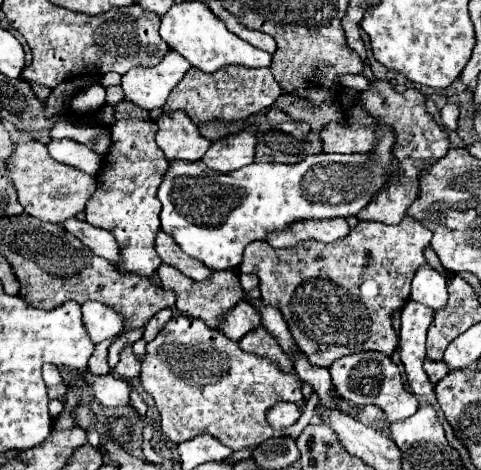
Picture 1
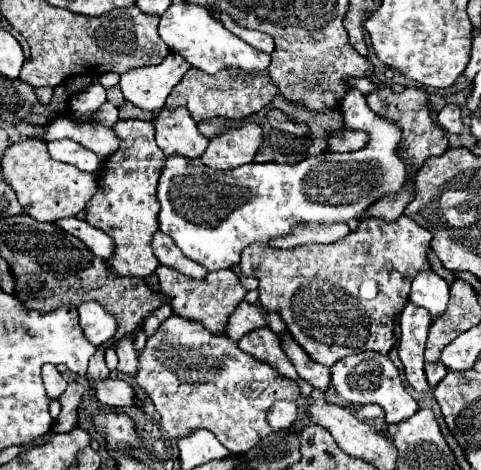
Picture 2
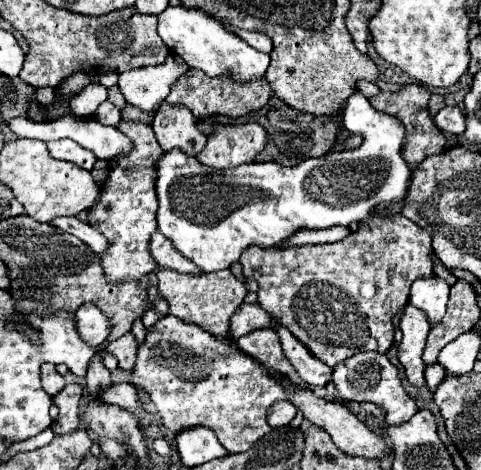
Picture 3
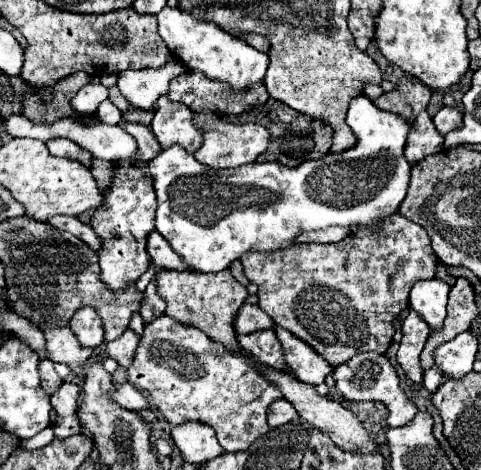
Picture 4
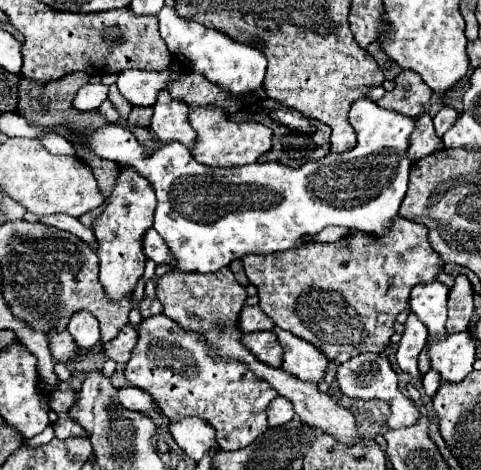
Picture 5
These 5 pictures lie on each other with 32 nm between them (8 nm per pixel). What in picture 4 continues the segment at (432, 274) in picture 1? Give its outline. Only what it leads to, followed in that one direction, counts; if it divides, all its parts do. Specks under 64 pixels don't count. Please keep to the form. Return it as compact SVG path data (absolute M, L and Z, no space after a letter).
M438 278L420 280L410 290L410 306L420 312L420 316L432 330L443 326L447 314L448 292L450 286Z

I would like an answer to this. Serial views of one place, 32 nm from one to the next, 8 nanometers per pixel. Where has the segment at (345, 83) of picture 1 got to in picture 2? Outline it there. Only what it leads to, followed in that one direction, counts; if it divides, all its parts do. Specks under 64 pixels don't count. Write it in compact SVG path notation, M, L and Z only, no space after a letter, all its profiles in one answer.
M354 78L354 80L348 80L348 84L352 88L356 88L356 90L360 90L362 94L370 94L370 92L376 90L376 84L372 80L368 80L368 78Z

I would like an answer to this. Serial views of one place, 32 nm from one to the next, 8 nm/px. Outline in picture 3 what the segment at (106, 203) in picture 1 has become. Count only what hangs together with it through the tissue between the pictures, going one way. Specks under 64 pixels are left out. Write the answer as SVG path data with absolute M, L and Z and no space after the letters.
M124 122L116 126L124 136L132 140L132 152L128 156L114 156L108 166L110 174L108 180L100 188L100 196L96 204L88 210L88 224L94 226L110 240L108 252L102 256L102 268L108 280L126 280L126 278L142 278L156 268L156 260L150 254L148 240L152 232L156 232L156 212L158 212L158 198L156 198L156 160L164 150L158 146L156 136L150 124L144 122Z

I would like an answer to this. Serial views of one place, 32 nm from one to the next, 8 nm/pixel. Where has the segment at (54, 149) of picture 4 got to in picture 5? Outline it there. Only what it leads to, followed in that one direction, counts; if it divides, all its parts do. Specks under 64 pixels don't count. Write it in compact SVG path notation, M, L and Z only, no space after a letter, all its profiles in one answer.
M48 134L40 140L44 144L44 148L50 152L50 154L66 154L66 156L76 156L76 148L70 140L62 138L62 136L56 136L56 134Z

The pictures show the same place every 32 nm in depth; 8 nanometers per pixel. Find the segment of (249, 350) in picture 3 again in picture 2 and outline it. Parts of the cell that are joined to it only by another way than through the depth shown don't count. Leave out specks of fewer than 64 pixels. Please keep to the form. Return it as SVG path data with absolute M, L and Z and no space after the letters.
M258 328L258 330L248 332L238 342L238 346L240 346L240 350L252 354L254 358L260 358L260 360L268 362L270 366L278 368L280 374L290 376L292 380L298 382L303 396L309 396L313 391L313 387L298 376L296 368L292 366L292 362L284 354L284 350L280 346L280 338L274 332L270 332L268 328Z

